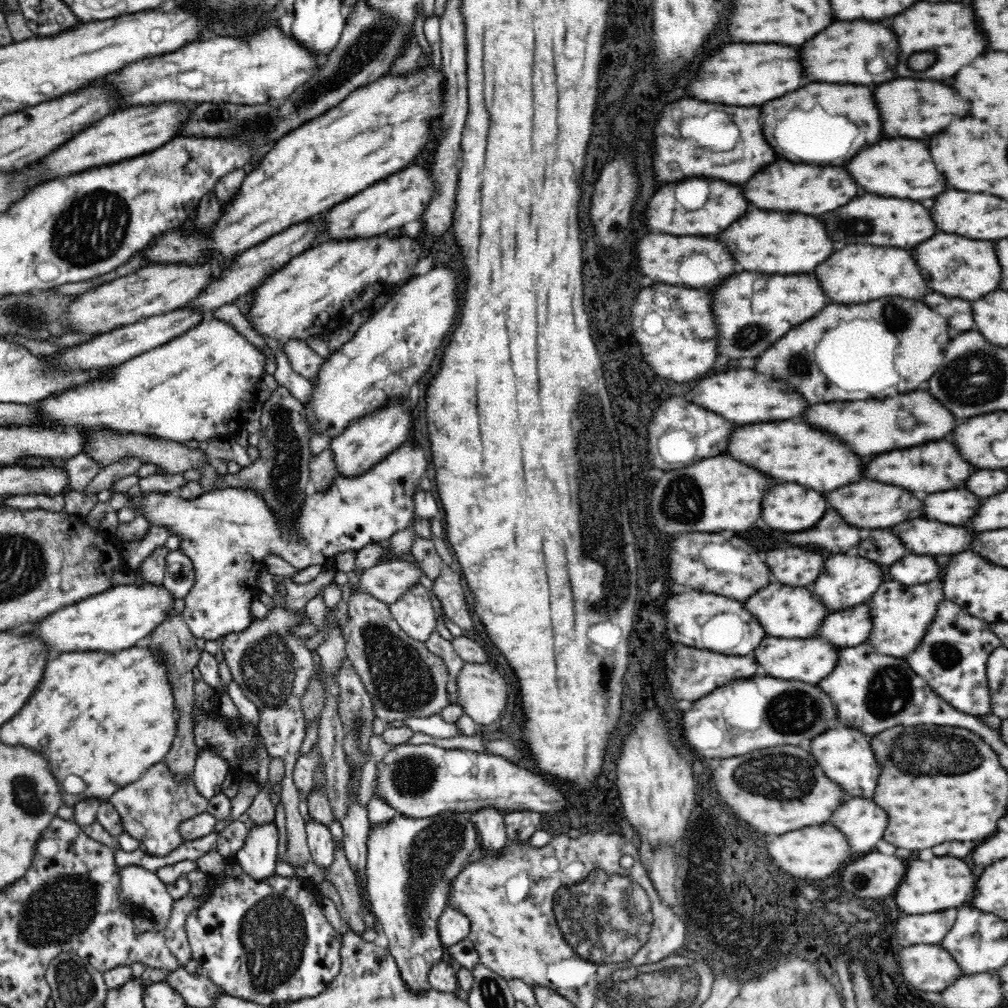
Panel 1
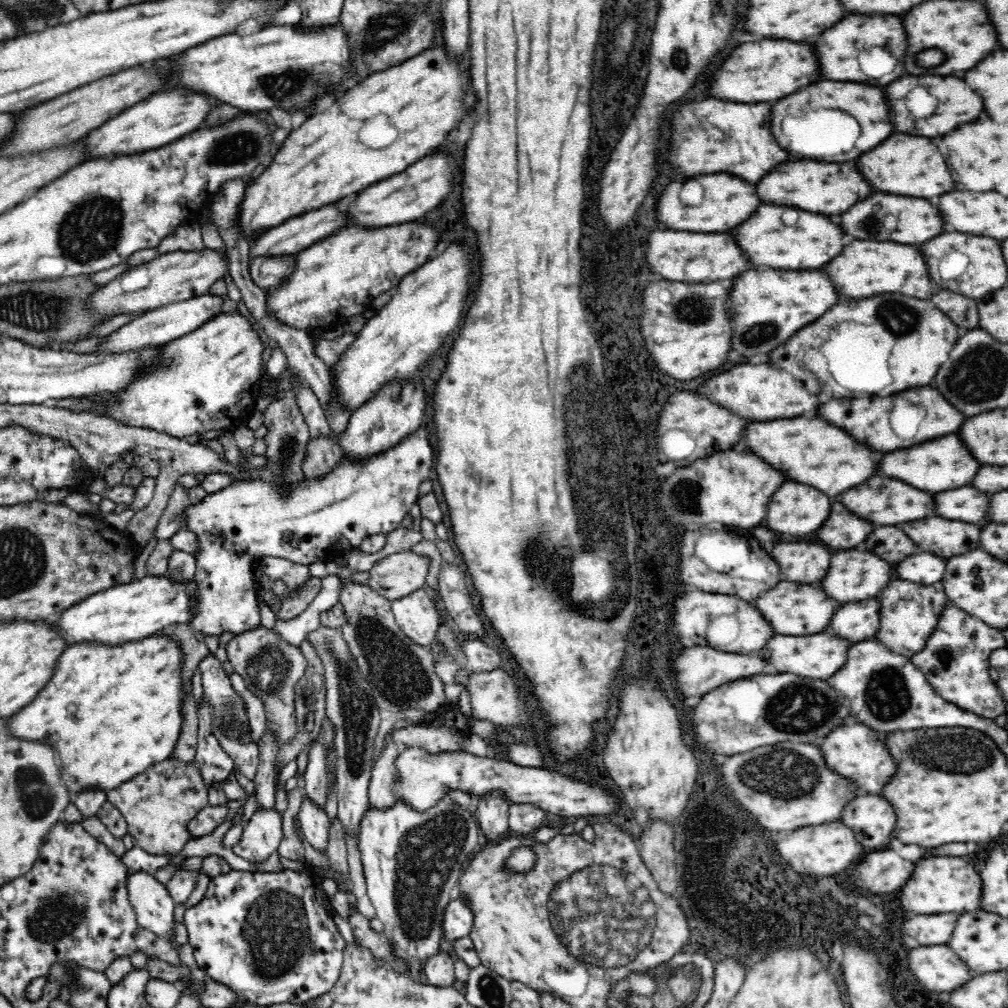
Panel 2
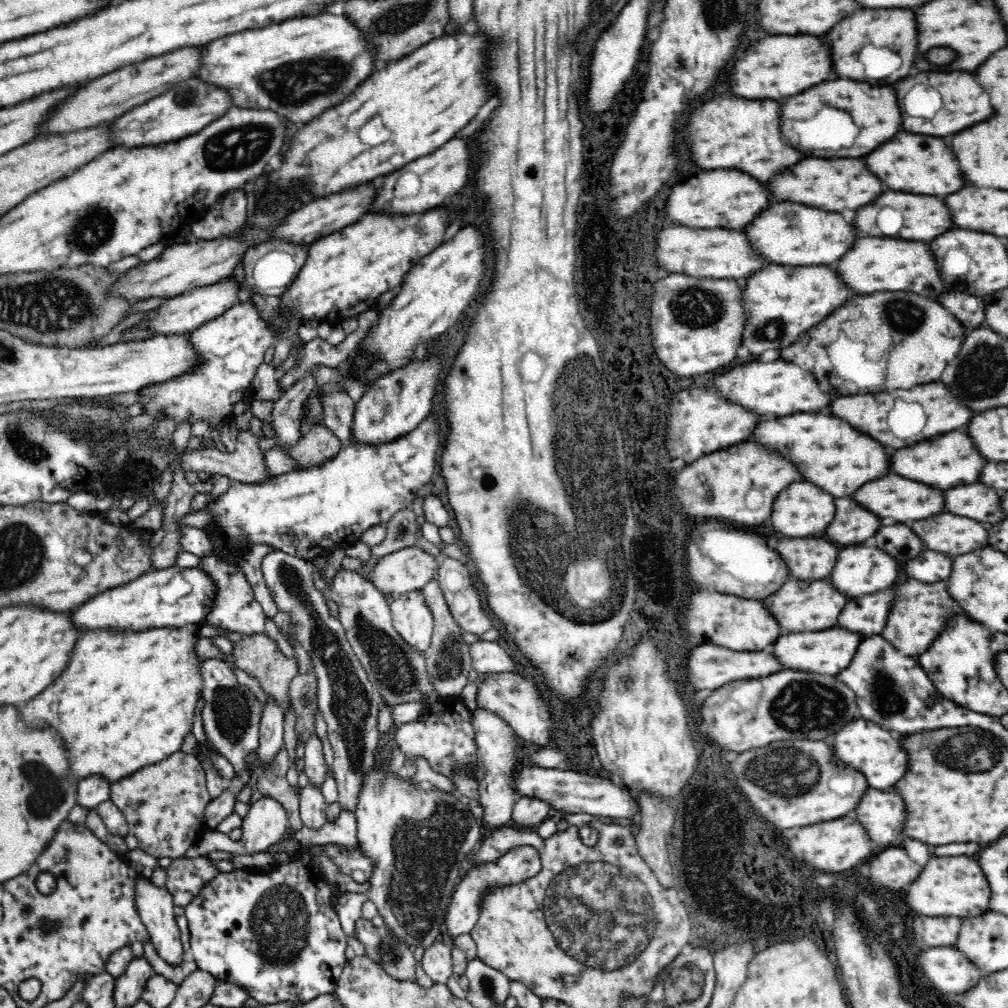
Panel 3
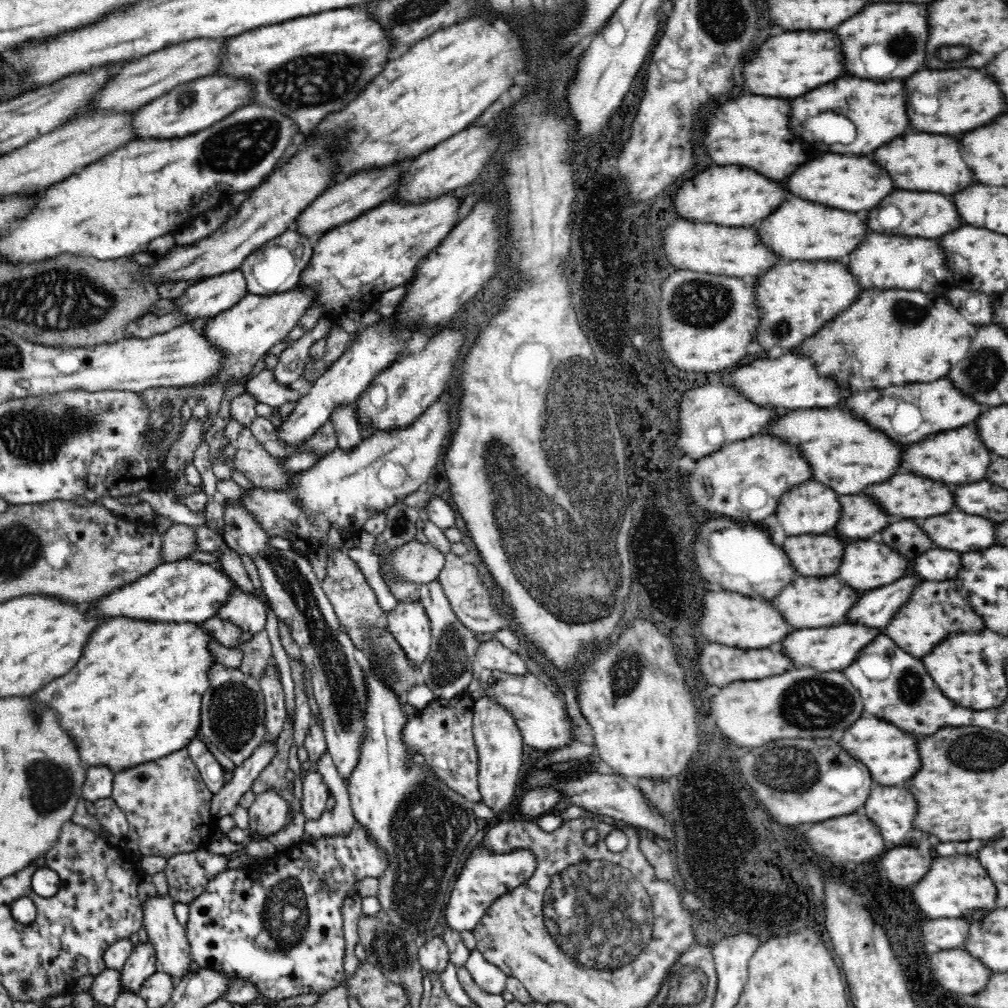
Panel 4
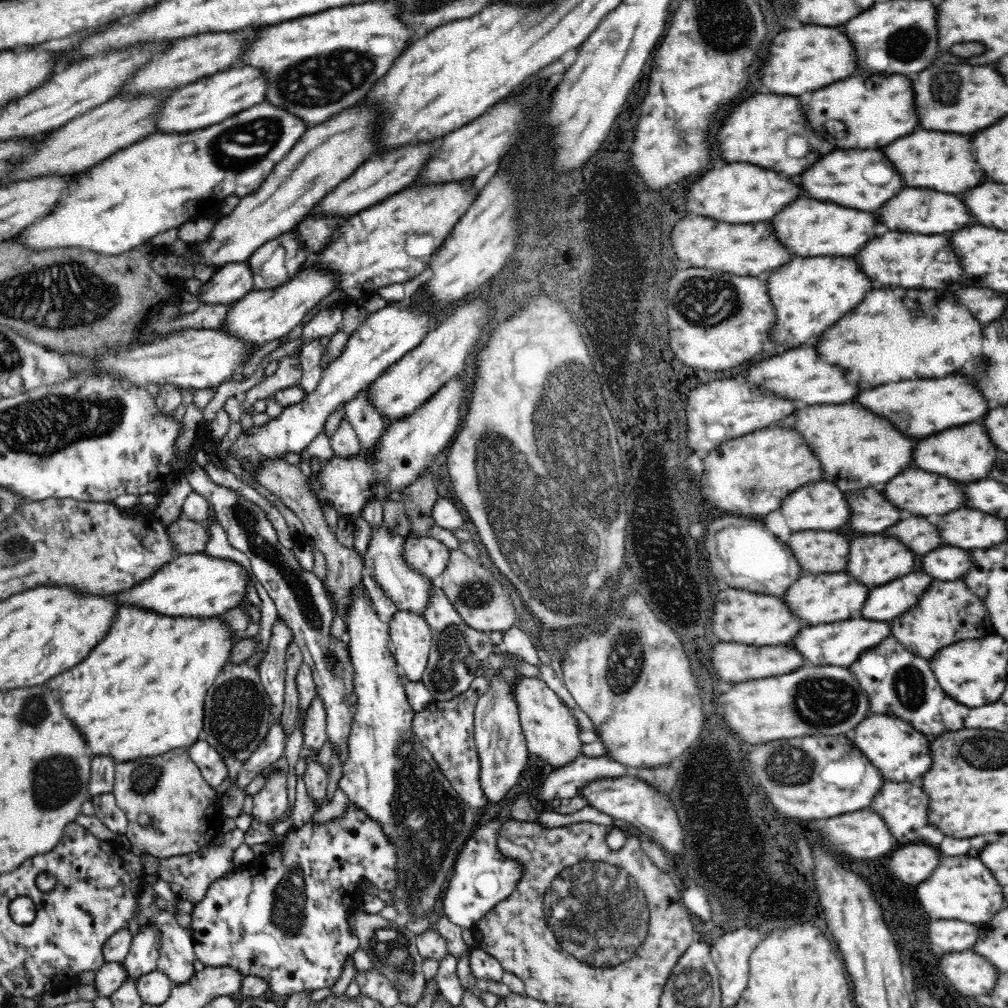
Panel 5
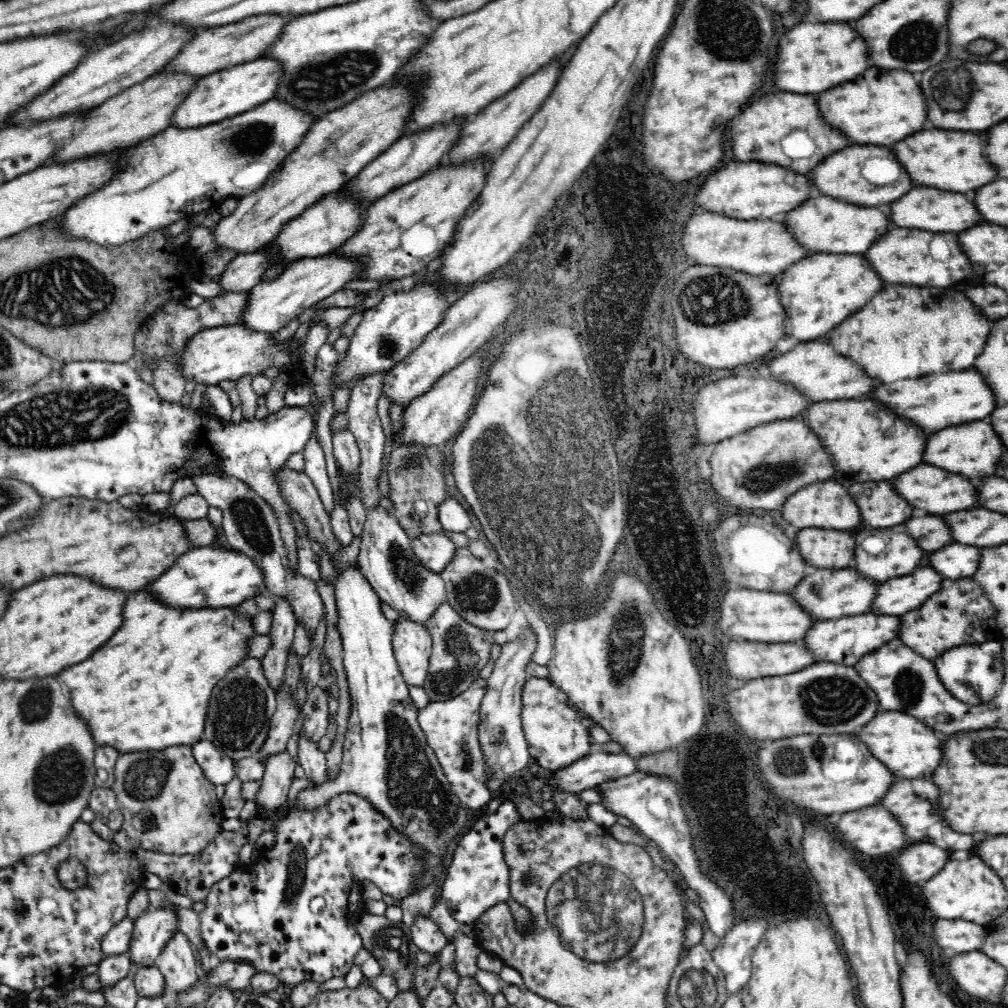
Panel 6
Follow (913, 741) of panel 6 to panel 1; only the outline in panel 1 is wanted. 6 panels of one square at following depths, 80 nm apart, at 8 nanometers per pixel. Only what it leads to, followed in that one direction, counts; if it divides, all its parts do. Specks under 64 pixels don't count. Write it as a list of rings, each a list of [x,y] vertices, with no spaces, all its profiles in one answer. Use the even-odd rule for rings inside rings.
[[[843,725],[828,729],[812,739],[808,751],[824,775],[842,789],[845,798],[870,798],[876,790],[880,770],[868,743],[868,735],[861,733],[860,729]]]

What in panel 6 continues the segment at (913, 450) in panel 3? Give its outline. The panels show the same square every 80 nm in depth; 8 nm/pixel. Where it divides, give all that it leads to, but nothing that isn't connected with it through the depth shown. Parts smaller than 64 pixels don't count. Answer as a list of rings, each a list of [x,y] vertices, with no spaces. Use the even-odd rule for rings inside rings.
[[[976,420],[976,422],[968,422],[968,424],[960,424],[960,426],[952,426],[952,428],[944,428],[940,432],[934,432],[928,438],[922,462],[932,464],[936,468],[944,468],[948,472],[962,474],[970,480],[974,480],[974,478],[980,480],[980,478],[988,478],[994,474],[996,464],[1002,456],[1002,448],[1004,446],[1002,446],[1000,438],[994,434],[990,424]]]

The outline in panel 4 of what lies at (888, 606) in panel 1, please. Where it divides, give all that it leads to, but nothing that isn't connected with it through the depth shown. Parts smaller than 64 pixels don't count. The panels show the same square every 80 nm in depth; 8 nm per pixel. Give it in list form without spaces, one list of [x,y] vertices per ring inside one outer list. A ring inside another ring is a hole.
[[[919,579],[910,592],[910,598],[898,608],[898,614],[892,616],[892,624],[888,624],[886,636],[915,657],[923,657],[934,650],[934,646],[956,634],[956,632],[976,632],[985,628],[984,621],[974,613],[968,599],[962,597],[956,589],[956,581],[924,581]]]

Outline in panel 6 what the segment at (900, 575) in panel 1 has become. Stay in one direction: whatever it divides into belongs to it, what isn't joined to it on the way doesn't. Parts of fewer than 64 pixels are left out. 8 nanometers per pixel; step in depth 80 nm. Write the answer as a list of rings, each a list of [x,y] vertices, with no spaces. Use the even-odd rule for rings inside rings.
[[[950,544],[942,550],[936,550],[928,556],[932,569],[944,579],[965,579],[972,576],[978,568],[980,552],[974,546],[964,544]]]

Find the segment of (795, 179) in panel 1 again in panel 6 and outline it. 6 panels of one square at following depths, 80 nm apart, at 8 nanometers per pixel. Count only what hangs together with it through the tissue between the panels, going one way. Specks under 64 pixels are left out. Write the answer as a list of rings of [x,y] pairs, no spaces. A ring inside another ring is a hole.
[[[848,146],[844,148],[842,152],[836,152],[832,156],[828,156],[828,160],[820,162],[814,170],[814,176],[812,176],[812,184],[814,188],[824,194],[824,196],[832,196],[832,198],[840,198],[848,204],[856,204],[856,206],[880,206],[880,204],[890,204],[894,200],[898,200],[902,194],[906,194],[910,188],[912,188],[912,180],[908,178],[908,174],[902,170],[898,180],[894,180],[892,184],[886,184],[886,186],[876,186],[872,188],[870,182],[864,180],[860,168],[862,164],[868,160],[868,156],[890,156],[894,158],[894,154],[882,146]]]

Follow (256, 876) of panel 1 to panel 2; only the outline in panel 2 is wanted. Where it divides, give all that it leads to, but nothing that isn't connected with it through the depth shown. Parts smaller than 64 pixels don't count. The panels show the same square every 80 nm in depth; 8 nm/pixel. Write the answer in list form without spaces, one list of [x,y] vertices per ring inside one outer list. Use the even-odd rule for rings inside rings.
[[[272,807],[271,809],[262,809],[254,813],[248,822],[248,826],[243,828],[241,839],[232,849],[237,856],[259,867],[269,859],[271,854],[278,852],[280,840],[282,840],[282,817],[280,817],[280,814]]]

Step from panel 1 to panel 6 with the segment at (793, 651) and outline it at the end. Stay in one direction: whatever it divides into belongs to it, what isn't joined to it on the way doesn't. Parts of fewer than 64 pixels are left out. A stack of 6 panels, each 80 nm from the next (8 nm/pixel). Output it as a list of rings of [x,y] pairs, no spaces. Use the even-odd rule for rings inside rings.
[[[870,612],[858,616],[848,616],[840,620],[828,620],[828,622],[816,622],[808,636],[804,638],[804,644],[810,652],[814,652],[816,662],[831,662],[836,664],[848,664],[849,667],[858,663],[858,660],[880,648],[882,644],[890,642],[898,636],[900,630],[900,618],[898,616],[876,616]]]

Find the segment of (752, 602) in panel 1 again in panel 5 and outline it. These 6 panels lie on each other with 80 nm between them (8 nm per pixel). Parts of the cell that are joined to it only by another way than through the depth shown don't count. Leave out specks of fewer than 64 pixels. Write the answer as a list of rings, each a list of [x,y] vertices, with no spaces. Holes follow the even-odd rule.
[[[844,571],[820,573],[816,576],[814,573],[809,573],[802,574],[796,582],[793,582],[782,598],[786,600],[784,603],[788,605],[792,615],[798,616],[808,626],[816,626],[816,624],[830,624],[857,616],[860,608],[864,606],[864,600],[868,598],[869,589]]]

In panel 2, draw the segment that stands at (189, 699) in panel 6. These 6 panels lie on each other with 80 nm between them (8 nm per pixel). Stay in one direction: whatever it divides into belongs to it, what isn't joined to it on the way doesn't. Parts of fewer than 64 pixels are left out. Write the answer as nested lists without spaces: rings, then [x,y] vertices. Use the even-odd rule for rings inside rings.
[[[154,633],[152,636],[143,638],[142,640],[127,642],[118,646],[100,645],[98,643],[80,643],[69,647],[60,654],[60,658],[56,660],[52,678],[44,684],[44,688],[38,692],[36,700],[32,700],[19,710],[14,716],[10,717],[12,724],[10,724],[10,736],[22,738],[22,740],[40,740],[42,744],[52,744],[52,748],[56,748],[58,752],[58,760],[60,760],[60,776],[64,778],[64,783],[68,789],[70,800],[83,790],[100,789],[106,791],[115,789],[117,786],[135,779],[136,776],[142,774],[153,764],[170,758],[178,738],[180,738],[180,726],[182,726],[182,713],[180,713],[180,705],[183,704],[185,694],[182,693],[182,669],[180,669],[180,662],[182,662],[182,653],[180,647],[168,639],[166,635]]]

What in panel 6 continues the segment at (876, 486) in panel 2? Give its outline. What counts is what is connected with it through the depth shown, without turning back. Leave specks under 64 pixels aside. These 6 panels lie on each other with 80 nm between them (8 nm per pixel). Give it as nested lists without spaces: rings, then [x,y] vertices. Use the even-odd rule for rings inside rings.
[[[916,466],[908,472],[904,472],[902,476],[896,478],[896,490],[900,492],[900,496],[912,504],[914,508],[926,510],[928,514],[948,514],[948,512],[958,512],[964,508],[972,508],[976,506],[976,488],[972,486],[972,482],[964,476],[958,474],[950,474],[946,470],[934,468],[934,466]]]

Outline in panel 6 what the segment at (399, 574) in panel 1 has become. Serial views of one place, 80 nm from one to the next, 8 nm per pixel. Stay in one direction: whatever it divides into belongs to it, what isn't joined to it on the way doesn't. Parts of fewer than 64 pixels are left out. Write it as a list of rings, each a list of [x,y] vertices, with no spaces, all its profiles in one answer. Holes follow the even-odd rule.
[[[432,533],[411,539],[414,558],[420,560],[426,569],[440,574],[452,561],[457,546],[444,535]]]

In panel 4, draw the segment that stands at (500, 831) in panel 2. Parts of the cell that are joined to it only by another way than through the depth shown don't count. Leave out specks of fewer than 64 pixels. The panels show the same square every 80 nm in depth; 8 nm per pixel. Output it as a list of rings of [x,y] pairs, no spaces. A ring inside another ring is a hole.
[[[484,696],[474,703],[473,737],[477,755],[479,756],[479,791],[481,801],[490,807],[494,817],[500,820],[503,814],[509,814],[515,800],[517,785],[520,785],[520,766],[524,756],[524,741],[522,735],[512,720],[510,713],[503,710],[499,704],[492,703]]]

